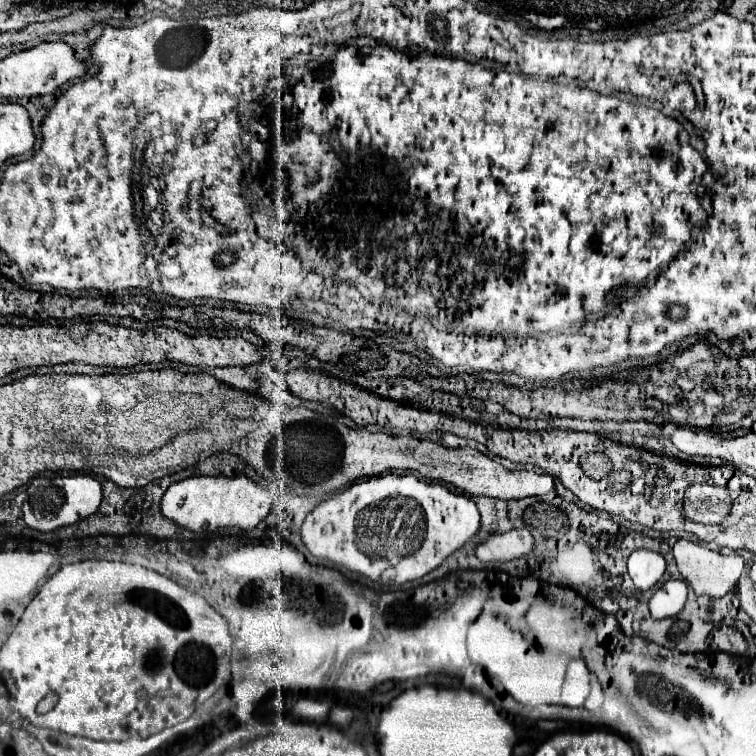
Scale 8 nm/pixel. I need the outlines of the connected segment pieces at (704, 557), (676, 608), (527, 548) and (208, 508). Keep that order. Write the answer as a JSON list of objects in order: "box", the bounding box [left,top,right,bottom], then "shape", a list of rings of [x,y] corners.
[{"box":[673,538,743,598],"shape":[[[679,538],[673,546],[675,562],[683,578],[693,586],[693,592],[697,596],[709,596],[709,598],[723,598],[727,592],[735,590],[735,584],[743,572],[743,558],[739,556],[721,556],[713,550],[707,550],[687,538]]]},{"box":[649,580,689,620],"shape":[[[667,580],[649,600],[649,610],[655,620],[677,616],[687,602],[689,586],[683,580]]]},{"box":[475,528,533,562],"shape":[[[527,528],[511,530],[505,534],[493,534],[489,540],[477,546],[475,554],[481,562],[509,562],[533,552],[533,536]]]},{"box":[161,476,271,532],"shape":[[[193,476],[193,478],[187,478],[187,480],[181,480],[181,482],[175,482],[169,486],[169,490],[165,492],[163,500],[161,500],[161,514],[175,522],[179,528],[185,528],[185,530],[191,530],[191,532],[199,532],[199,530],[209,530],[215,532],[219,528],[239,528],[243,532],[249,532],[253,530],[259,522],[265,520],[265,516],[269,514],[271,510],[271,494],[261,488],[259,484],[251,482],[249,478],[245,476],[237,476],[237,478],[225,478],[225,476]]]}]

